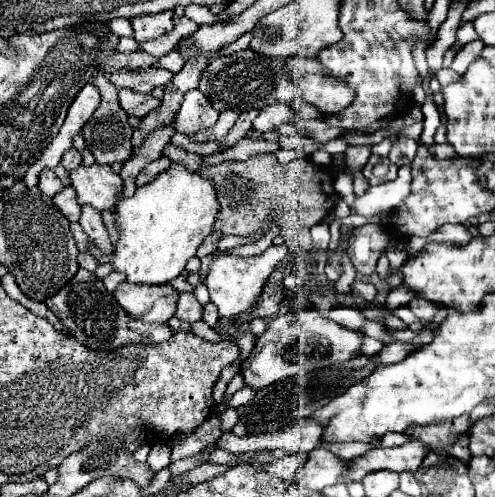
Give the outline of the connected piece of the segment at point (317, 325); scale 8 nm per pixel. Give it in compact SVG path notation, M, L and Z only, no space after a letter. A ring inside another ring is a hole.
M288 312L272 318L266 326L266 332L256 340L256 346L250 354L250 360L244 360L242 376L244 382L250 384L254 390L260 390L264 386L270 386L282 378L306 374L312 370L320 370L326 366L332 366L336 362L344 362L354 358L356 350L360 348L362 334L354 330L346 330L332 320L326 318L312 318L310 330L300 320L298 312Z

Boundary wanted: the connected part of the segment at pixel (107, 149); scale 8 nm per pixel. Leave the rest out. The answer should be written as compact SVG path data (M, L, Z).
M96 74L90 84L94 84L100 94L102 102L88 120L88 124L82 128L82 136L86 140L88 150L92 152L94 160L98 164L114 164L114 162L124 162L130 158L130 124L128 124L128 114L120 108L118 104L118 88L114 88L104 74Z

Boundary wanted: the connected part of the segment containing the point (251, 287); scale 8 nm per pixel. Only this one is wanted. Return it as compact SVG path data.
M270 246L266 252L262 252L260 256L232 256L232 254L220 254L218 258L214 258L210 262L210 272L206 276L206 286L210 290L210 300L216 304L220 316L236 316L244 310L248 310L260 296L262 286L266 282L266 278L272 274L274 266L288 254L288 248L282 246Z

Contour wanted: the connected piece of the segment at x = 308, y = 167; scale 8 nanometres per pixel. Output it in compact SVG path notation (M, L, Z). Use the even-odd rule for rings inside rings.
M262 152L244 162L228 160L216 166L202 166L198 172L200 176L212 178L216 196L220 200L214 232L252 236L276 226L280 228L280 236L290 250L302 246L304 242L311 245L308 231L314 224L322 222L340 200L338 192L334 190L334 172L330 172L326 166L314 164L308 158L296 158L288 164L280 164L274 154ZM272 212L276 212L274 218L270 218Z

